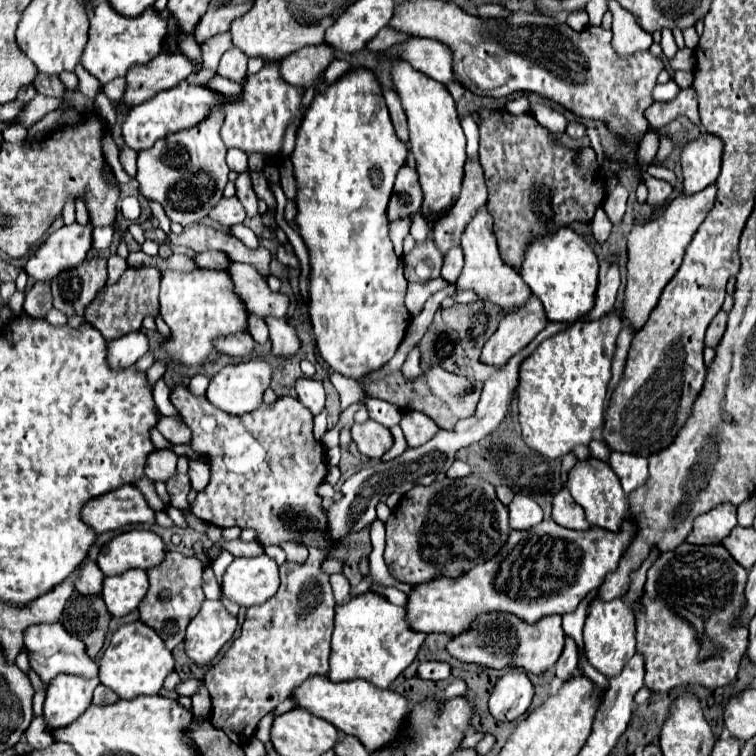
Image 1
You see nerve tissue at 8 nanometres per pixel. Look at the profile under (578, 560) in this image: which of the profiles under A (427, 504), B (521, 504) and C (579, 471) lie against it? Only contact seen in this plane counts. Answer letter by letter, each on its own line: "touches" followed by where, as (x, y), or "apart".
A: touches (469, 569)
B: touches (526, 529)
C: touches (608, 529)

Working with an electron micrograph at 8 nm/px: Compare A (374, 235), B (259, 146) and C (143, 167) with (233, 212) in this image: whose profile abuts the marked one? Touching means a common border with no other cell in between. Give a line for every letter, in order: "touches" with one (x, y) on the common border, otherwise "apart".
A: apart
B: apart
C: touches (213, 207)

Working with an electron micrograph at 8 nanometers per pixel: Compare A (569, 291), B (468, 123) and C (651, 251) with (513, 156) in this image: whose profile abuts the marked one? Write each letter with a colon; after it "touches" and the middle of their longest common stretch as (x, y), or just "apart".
A: touches (535, 239)
B: touches (479, 134)
C: apart

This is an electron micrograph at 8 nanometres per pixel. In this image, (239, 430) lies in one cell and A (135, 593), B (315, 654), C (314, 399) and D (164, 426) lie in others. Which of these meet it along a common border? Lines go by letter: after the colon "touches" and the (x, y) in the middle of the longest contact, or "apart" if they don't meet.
A: apart
B: touches (319, 548)
C: touches (306, 407)
D: touches (188, 427)

